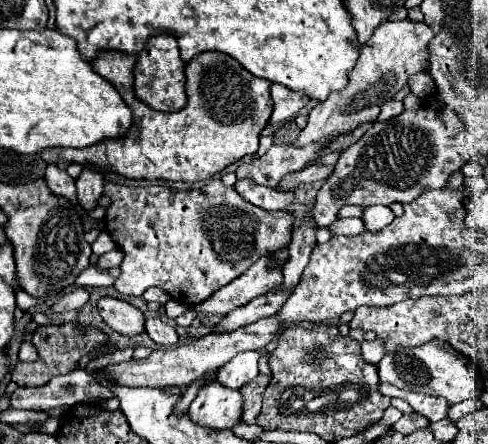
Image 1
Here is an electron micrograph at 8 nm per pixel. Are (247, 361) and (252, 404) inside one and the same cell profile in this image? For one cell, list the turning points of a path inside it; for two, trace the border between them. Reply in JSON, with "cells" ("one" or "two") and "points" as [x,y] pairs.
{"cells":"two","points":[[239,389],[243,385],[250,383],[252,380],[255,380],[258,377],[259,373]]}

